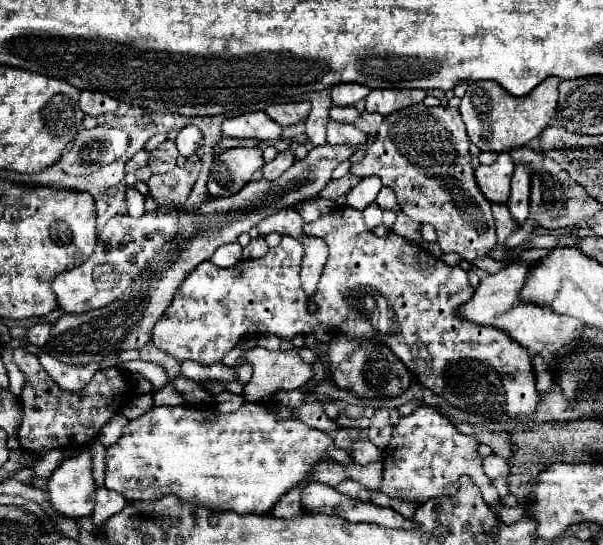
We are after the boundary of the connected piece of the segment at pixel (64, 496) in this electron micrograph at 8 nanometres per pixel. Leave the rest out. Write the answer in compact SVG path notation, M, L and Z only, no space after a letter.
M85 448L77 456L63 460L49 478L47 492L59 514L71 518L91 516L97 488L91 464L91 452Z

